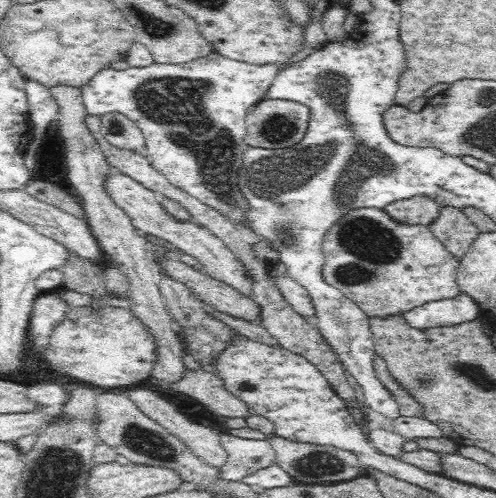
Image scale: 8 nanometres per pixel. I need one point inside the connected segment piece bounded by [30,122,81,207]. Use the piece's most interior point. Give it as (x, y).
(51, 167)

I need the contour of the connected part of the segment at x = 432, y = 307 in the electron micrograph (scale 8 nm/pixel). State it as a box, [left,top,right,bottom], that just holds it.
[402,294,478,331]

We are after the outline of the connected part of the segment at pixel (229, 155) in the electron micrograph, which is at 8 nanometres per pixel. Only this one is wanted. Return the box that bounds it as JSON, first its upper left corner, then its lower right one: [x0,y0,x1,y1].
[81,51,279,222]

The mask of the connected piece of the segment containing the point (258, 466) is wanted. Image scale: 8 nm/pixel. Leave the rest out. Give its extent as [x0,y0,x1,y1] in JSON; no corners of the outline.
[215,434,275,482]

